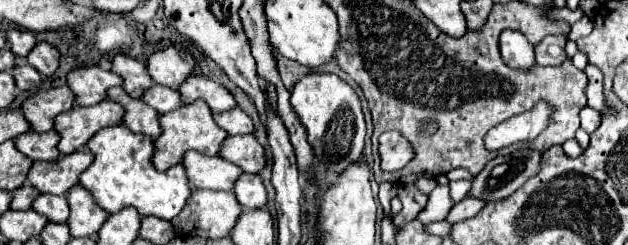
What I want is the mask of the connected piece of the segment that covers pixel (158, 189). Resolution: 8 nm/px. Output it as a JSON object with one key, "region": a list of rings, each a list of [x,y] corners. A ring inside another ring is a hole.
{"region":[[[116,124],[98,130],[86,142],[86,150],[94,154],[94,162],[80,174],[80,186],[88,190],[94,202],[108,214],[118,212],[124,206],[134,206],[140,216],[158,216],[162,220],[172,220],[184,208],[186,198],[190,196],[184,168],[182,164],[176,164],[166,172],[156,172],[150,162],[154,152],[152,138],[134,134],[124,124]]]}

